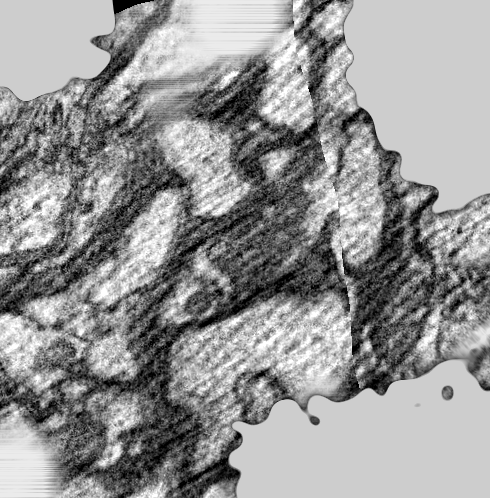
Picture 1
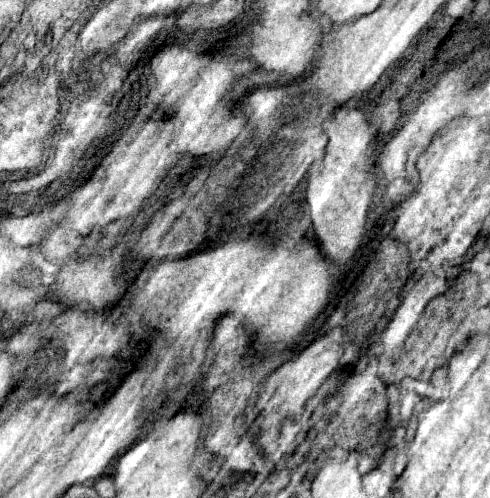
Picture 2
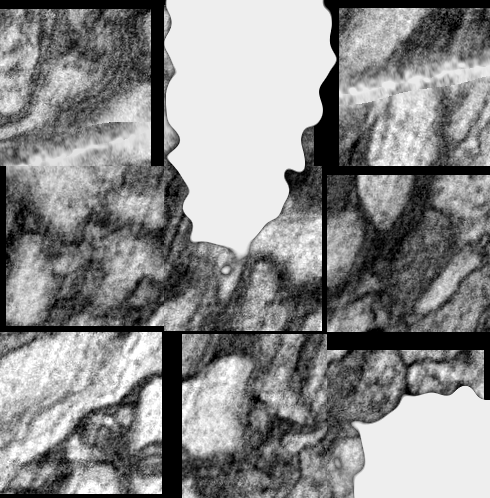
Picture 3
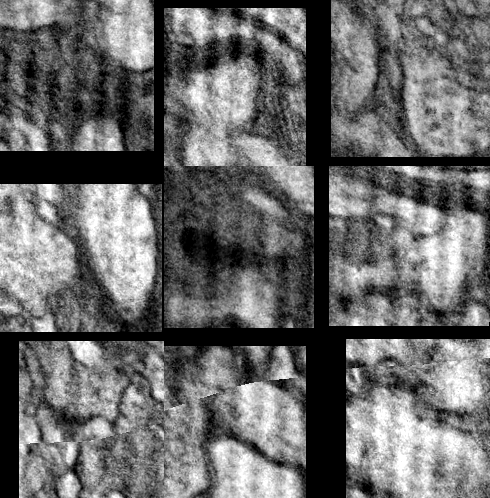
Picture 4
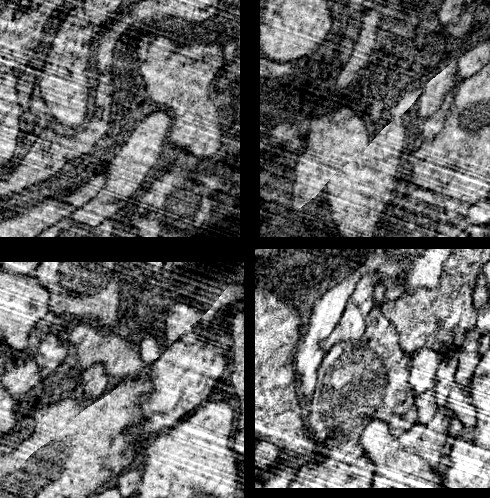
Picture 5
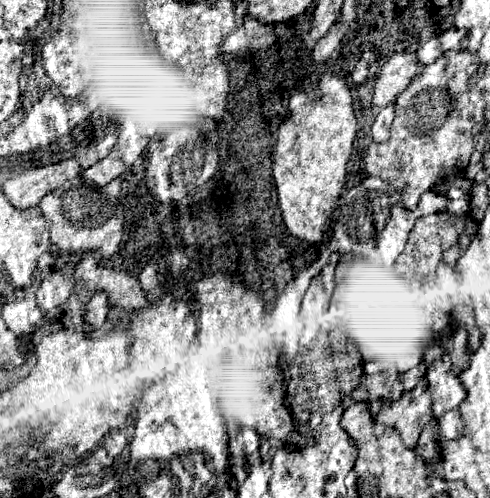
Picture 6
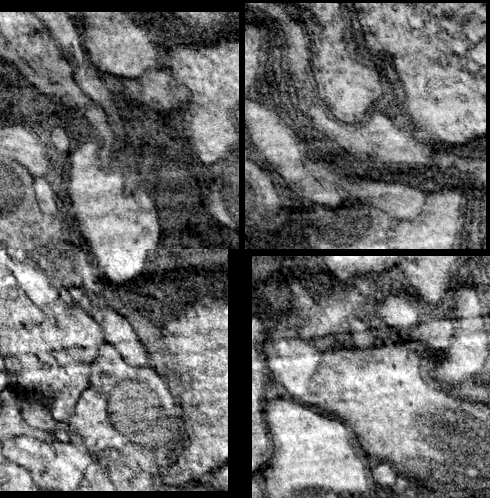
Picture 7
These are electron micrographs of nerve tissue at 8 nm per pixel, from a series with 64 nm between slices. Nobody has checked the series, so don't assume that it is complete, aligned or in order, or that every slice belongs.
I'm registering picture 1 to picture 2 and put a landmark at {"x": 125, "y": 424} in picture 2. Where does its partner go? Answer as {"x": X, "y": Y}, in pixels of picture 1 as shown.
{"x": 171, "y": 492}

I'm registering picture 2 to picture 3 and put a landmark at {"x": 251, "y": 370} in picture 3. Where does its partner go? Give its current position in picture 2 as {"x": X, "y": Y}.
{"x": 209, "y": 425}

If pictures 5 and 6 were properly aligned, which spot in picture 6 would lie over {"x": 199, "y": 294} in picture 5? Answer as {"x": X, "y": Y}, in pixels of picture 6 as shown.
{"x": 194, "y": 231}

